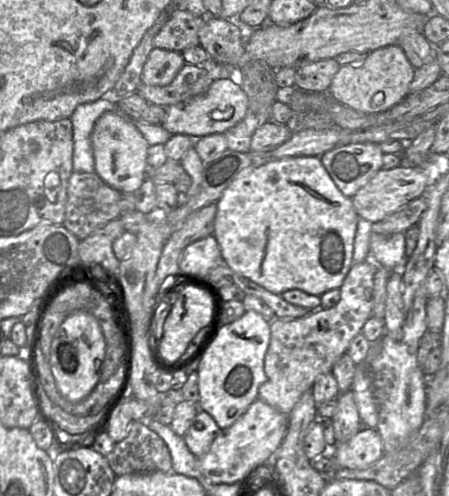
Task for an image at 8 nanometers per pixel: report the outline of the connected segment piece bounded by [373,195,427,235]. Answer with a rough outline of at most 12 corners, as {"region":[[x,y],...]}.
{"region":[[425,195],[383,220],[373,232],[405,233],[418,225],[427,207]]}

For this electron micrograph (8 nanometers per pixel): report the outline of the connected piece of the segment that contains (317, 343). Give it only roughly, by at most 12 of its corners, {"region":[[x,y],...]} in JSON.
{"region":[[377,265],[332,308],[270,322],[258,398],[289,415],[372,316]]}

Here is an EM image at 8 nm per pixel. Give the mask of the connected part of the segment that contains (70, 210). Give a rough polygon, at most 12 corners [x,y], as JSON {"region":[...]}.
{"region":[[95,172],[68,180],[62,225],[79,240],[120,217],[120,193]]}

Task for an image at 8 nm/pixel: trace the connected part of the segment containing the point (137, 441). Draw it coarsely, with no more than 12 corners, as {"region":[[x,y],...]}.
{"region":[[143,421],[105,457],[116,476],[173,472]]}

